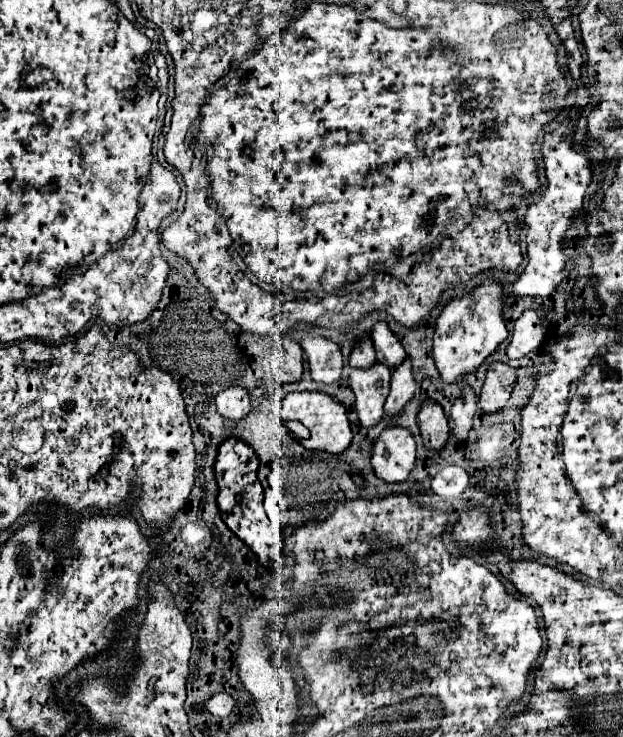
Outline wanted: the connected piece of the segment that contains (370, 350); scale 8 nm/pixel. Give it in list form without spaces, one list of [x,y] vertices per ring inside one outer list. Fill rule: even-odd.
[[[362,339],[360,343],[356,343],[352,355],[350,355],[350,367],[368,367],[376,363],[376,353],[374,353],[374,347],[372,347],[372,341],[370,339]]]

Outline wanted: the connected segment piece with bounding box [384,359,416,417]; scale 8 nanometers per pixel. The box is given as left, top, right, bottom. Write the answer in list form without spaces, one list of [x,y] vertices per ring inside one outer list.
[[[406,359],[398,369],[392,369],[392,387],[384,405],[386,415],[388,417],[400,415],[404,405],[414,397],[414,391],[416,391],[416,381],[412,377],[410,359]]]

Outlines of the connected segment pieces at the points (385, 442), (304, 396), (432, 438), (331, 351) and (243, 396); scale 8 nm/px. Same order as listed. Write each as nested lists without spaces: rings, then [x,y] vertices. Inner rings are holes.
[[[390,427],[374,443],[372,467],[376,477],[386,483],[402,483],[408,479],[416,463],[416,443],[408,429]]]
[[[304,391],[304,393],[290,393],[290,395],[286,395],[286,401],[284,401],[282,419],[286,423],[288,421],[298,421],[310,431],[308,439],[298,439],[298,443],[302,447],[306,447],[306,449],[340,455],[352,443],[352,427],[350,427],[350,421],[346,417],[346,409],[338,401],[334,401],[330,395],[308,393],[308,391]]]
[[[432,401],[424,403],[418,413],[418,425],[424,439],[424,447],[430,451],[442,451],[450,435],[450,425],[442,407]]]
[[[304,333],[300,339],[300,345],[306,353],[308,363],[310,363],[314,381],[326,383],[326,385],[340,381],[344,359],[342,359],[340,347],[336,343],[324,339],[324,337]]]
[[[230,387],[230,389],[222,391],[222,393],[218,393],[216,407],[218,407],[218,413],[224,419],[230,419],[230,421],[244,419],[252,409],[248,391],[242,389],[242,387]]]

